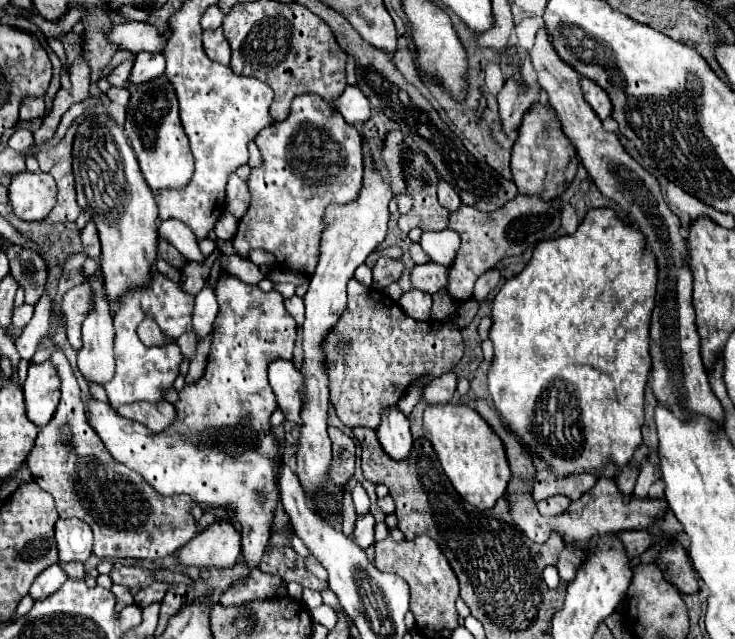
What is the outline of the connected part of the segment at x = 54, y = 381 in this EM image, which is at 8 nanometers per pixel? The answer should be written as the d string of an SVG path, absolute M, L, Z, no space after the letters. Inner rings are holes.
M50 362L30 364L28 378L24 382L24 398L26 398L26 416L36 426L46 426L60 400L58 378L54 366Z

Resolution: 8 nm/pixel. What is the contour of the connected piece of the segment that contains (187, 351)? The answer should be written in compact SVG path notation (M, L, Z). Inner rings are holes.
M190 332L190 336L180 336L176 342L178 342L180 352L184 354L184 358L192 360L192 358L194 358L194 354L196 354L196 348L198 348L198 338Z

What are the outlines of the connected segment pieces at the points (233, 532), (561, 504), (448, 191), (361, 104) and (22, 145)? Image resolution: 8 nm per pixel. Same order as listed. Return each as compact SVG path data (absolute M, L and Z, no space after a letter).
M218 520L202 530L190 544L174 552L176 560L184 566L198 568L224 568L234 566L240 558L240 536L234 524Z
M554 496L548 500L540 500L538 510L542 514L558 514L558 512L564 512L568 508L568 504L570 504L570 500L566 496Z
M440 182L440 184L438 184L438 202L440 202L448 212L456 212L458 206L462 204L460 198L458 198L458 194L454 192L454 188L452 188L450 184L446 184L446 182Z
M346 86L344 96L340 96L336 102L336 108L344 116L344 120L352 126L360 122L368 122L372 114L368 98L356 86Z
M16 130L8 140L8 146L16 152L24 152L30 144L32 144L32 132L28 130Z

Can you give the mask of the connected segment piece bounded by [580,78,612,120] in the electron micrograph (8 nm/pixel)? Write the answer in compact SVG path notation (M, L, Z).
M582 78L580 86L582 86L582 94L584 94L586 102L598 114L598 118L600 120L608 118L610 112L612 112L612 104L610 104L610 98L606 96L606 92L598 84L594 84L592 80L588 80L588 78Z

